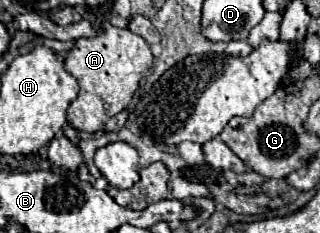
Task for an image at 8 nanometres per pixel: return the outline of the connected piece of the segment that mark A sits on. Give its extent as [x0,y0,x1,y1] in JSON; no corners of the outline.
[64,24,152,132]

